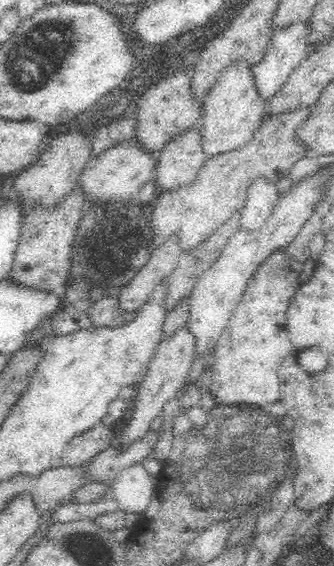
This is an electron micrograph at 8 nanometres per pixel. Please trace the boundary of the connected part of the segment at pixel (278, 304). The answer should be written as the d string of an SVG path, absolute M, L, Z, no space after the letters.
M276 251L268 257L264 263L253 273L242 294L240 301L228 319L228 325L224 327L215 350L212 352L212 373L210 373L210 385L207 392L214 397L218 406L233 407L257 407L267 408L278 401L278 375L276 369L280 361L292 353L288 329L286 329L286 307L292 297L292 289L296 283L300 283L298 273L291 269L292 260L283 251Z

